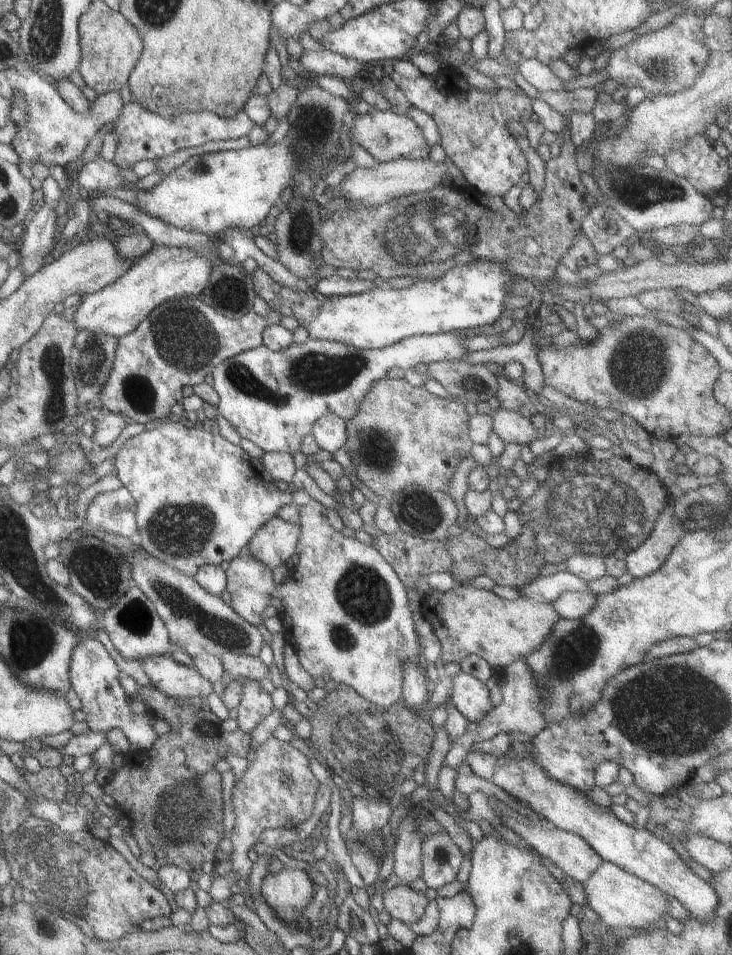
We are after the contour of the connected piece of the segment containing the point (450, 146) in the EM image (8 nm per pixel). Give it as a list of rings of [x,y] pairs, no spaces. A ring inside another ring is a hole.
[[[442,66],[436,74],[420,73],[411,79],[395,71],[389,72],[388,76],[403,92],[407,102],[431,116],[440,134],[444,156],[460,170],[469,186],[499,197],[520,182],[519,177],[526,171],[528,162],[505,125],[511,120],[534,119],[531,116],[532,100],[525,93],[501,87],[495,87],[491,92],[470,87],[452,66]]]

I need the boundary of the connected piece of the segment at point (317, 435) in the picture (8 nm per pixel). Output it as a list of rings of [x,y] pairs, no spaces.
[[[325,413],[315,420],[310,433],[315,444],[331,454],[341,450],[347,440],[345,421],[330,413]]]

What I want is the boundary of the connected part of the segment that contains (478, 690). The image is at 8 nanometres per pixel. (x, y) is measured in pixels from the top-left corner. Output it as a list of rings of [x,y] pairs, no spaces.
[[[463,671],[453,674],[450,701],[468,721],[478,722],[492,709],[485,683]]]

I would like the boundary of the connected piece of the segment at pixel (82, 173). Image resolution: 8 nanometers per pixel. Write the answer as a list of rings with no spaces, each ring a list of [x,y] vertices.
[[[99,155],[91,162],[85,163],[77,172],[77,184],[83,193],[106,188],[123,188],[123,182],[126,181],[119,176],[118,168]]]

